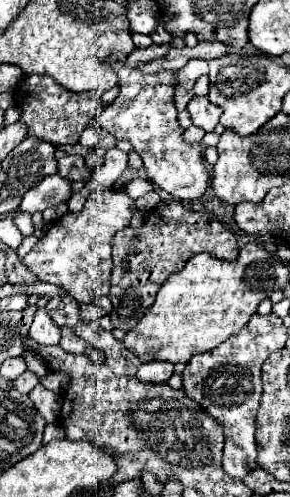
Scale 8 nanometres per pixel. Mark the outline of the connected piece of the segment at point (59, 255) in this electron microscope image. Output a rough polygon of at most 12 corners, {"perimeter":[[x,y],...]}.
{"perimeter":[[92,193],[22,263],[82,305],[108,295],[112,239],[136,203]]}

